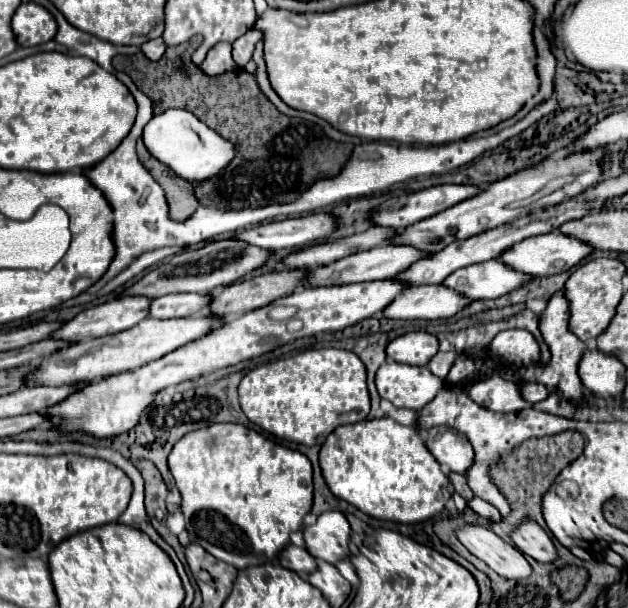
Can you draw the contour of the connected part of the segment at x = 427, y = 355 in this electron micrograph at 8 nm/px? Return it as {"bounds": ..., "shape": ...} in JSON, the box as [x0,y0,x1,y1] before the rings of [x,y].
{"bounds":[386,331,438,367],"shape":[[[424,331],[400,335],[394,341],[390,341],[386,347],[388,359],[416,367],[426,365],[436,353],[438,353],[438,339]]]}

